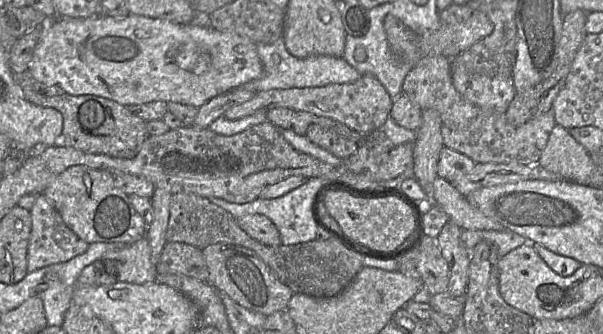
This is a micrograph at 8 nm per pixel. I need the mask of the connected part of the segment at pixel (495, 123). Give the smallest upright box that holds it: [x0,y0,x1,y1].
[402,55,556,163]

